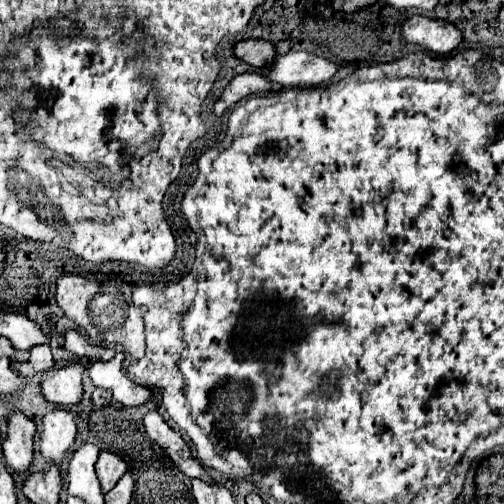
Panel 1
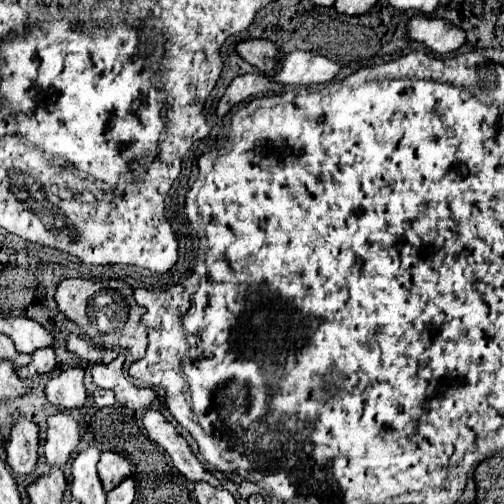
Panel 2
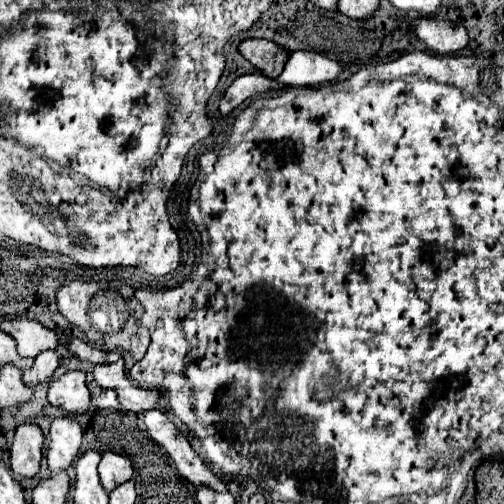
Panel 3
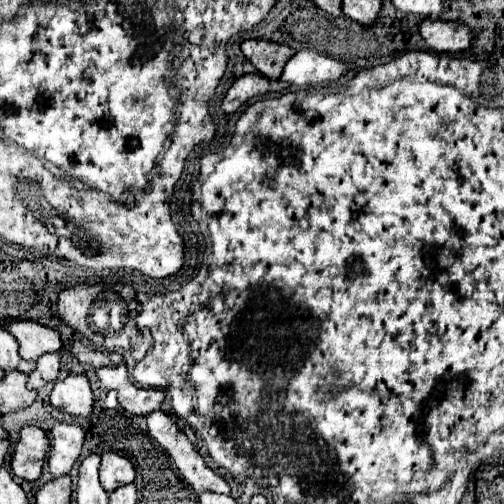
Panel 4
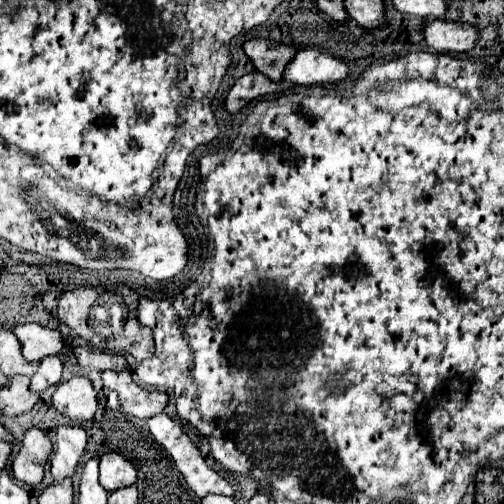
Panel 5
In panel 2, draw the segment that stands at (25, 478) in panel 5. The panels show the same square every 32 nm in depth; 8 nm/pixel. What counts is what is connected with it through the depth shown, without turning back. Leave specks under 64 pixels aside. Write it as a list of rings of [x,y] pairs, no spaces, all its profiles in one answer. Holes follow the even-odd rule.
[[[18,416],[4,450],[14,474],[30,474],[38,460],[38,426],[28,418]]]

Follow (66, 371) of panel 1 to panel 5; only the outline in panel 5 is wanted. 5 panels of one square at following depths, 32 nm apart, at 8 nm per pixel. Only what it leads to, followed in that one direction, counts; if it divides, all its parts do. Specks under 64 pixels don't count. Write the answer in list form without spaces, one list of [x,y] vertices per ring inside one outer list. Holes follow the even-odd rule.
[[[74,376],[56,386],[52,404],[74,422],[92,420],[96,412],[96,392],[86,376]]]

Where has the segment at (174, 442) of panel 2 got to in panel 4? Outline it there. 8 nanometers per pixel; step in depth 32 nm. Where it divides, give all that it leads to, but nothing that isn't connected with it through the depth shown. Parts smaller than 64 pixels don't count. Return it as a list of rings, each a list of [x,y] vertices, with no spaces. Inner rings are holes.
[[[156,410],[146,416],[146,424],[150,436],[174,458],[178,472],[196,492],[230,492],[230,486],[204,464],[194,444],[186,438],[186,434],[176,426],[176,422],[168,414]]]

